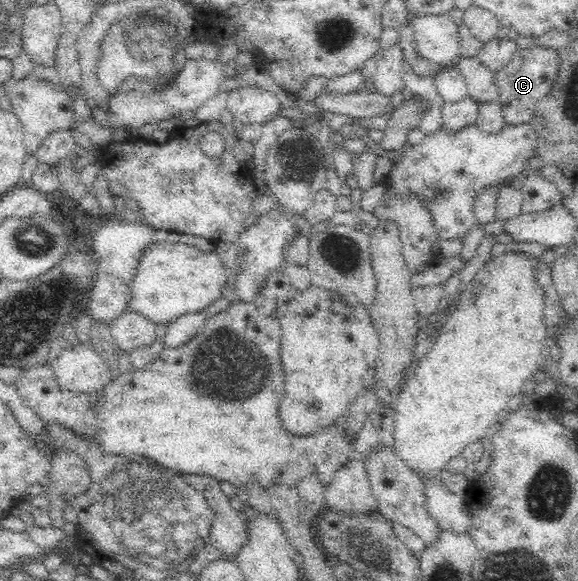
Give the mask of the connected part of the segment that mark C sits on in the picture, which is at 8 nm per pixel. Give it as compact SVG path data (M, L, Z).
M549 47L518 48L509 65L494 74L495 87L499 89L502 113L507 125L529 123L536 112L536 104L552 91L559 68L558 50Z

